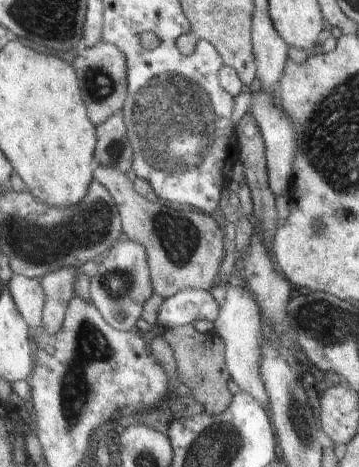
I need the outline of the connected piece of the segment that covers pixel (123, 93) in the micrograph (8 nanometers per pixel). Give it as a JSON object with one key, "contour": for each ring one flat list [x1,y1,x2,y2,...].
{"contour":[[100,41,95,46,87,46,77,58,75,62,79,64,79,86,81,86,81,98,87,106,89,118,93,122,93,126,103,125,115,114,121,112,121,108,125,105,129,96,129,68,127,57,117,46,113,46,109,42]]}

